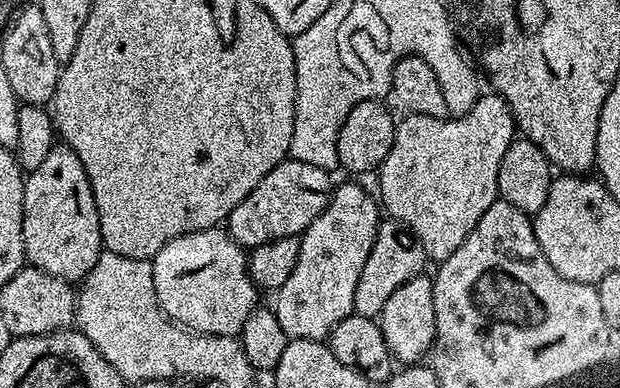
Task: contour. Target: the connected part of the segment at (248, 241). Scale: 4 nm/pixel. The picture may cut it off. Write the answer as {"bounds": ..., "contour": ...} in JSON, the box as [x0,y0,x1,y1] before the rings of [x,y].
{"bounds":[226,158,333,250],"contour":[[[291,158],[283,160],[228,216],[226,231],[237,244],[251,250],[266,242],[274,242],[287,236],[299,237],[322,214],[332,195],[333,177],[318,166],[310,166],[310,162],[298,162]]]}

